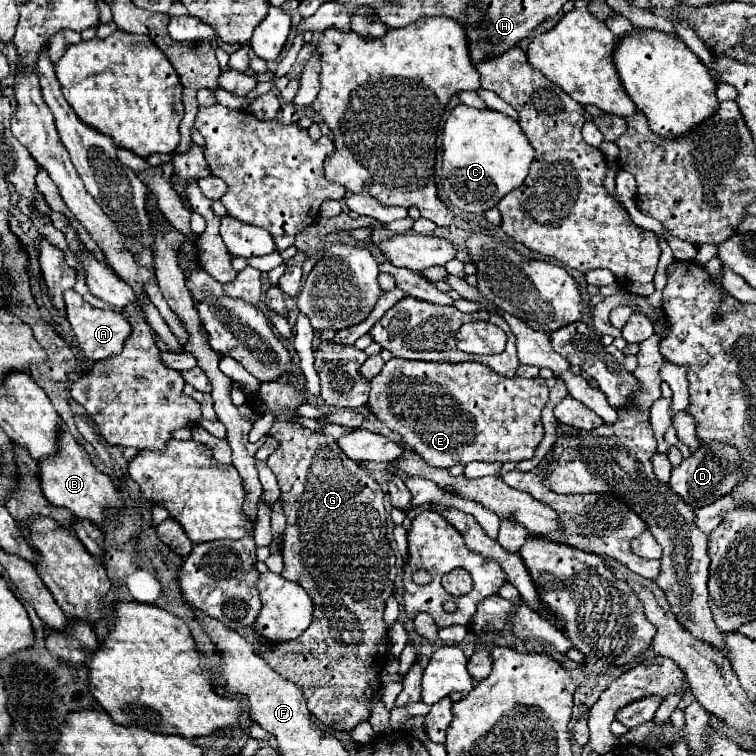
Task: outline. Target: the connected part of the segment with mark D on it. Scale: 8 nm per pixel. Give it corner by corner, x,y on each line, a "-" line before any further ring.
709,443
701,445
689,459
685,459
677,469
671,471
669,487
675,495
679,495
691,509
699,509
705,505
711,505
713,501
729,495
737,481
741,479
741,457
737,457
737,449
729,445

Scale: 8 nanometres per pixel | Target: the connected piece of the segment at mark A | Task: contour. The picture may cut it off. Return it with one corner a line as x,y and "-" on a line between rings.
73,289
65,291
63,299
65,299
65,307
67,307
67,321
71,323
71,329
75,333
77,345
85,353
87,359
101,361
101,359
109,359
109,357
121,353
127,337
131,335
131,325
121,313
95,309
79,293
75,293

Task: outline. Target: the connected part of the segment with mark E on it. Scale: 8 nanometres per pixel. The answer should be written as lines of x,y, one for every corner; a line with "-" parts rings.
389,359
381,373
371,379
369,407
379,421
383,421
393,433
401,435
405,445
419,453
433,467
467,465
471,461
525,461
535,455
539,441
543,439
541,409
547,403
549,389
545,379
507,379
491,371
481,363
427,363

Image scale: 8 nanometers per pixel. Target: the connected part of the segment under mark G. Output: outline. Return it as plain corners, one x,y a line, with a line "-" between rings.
289,377
261,383
249,397
249,403
260,414
273,413
275,421
269,429
269,437
279,441
279,447
267,459
267,467
279,481
281,501
287,519
281,555
285,559
283,577
295,581
309,593
313,601
313,621
307,631
293,643
279,643
263,647
251,627
247,627
245,639
257,647
257,655
269,663
281,677
293,681
305,695
309,713
327,727
339,731
351,731
357,723
369,719
371,697
379,687
379,671
387,661
387,629
383,623
383,611
389,595
395,589
395,555
387,541
383,491
379,483
357,463
353,463
329,435
319,435
301,427
295,417
295,409
303,405
303,395
295,385
287,383

